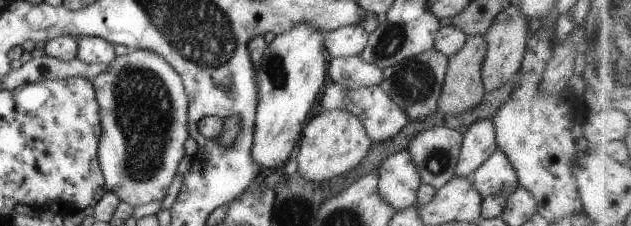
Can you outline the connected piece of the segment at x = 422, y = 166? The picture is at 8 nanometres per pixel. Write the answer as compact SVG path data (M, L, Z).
M432 126L411 138L409 150L423 183L441 188L455 176L463 142L462 131L446 126Z

